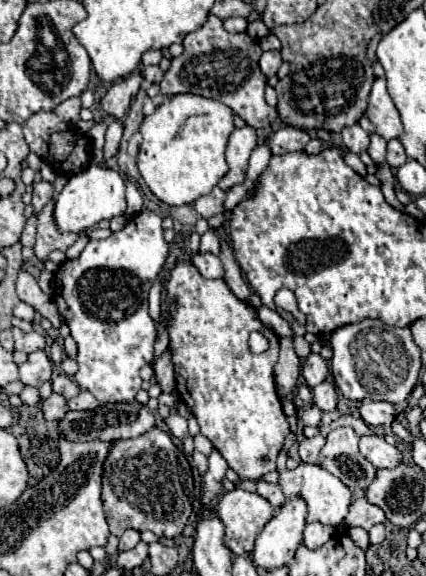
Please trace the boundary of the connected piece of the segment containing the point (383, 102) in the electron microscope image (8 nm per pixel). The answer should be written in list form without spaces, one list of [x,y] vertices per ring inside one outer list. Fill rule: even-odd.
[[[376,79],[368,97],[368,111],[366,117],[376,127],[376,133],[386,141],[400,137],[402,123],[400,115],[386,91],[386,79]]]

